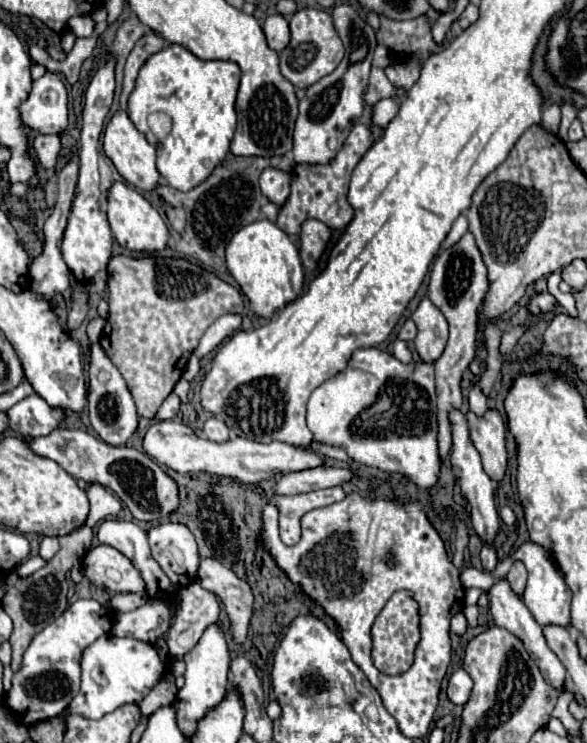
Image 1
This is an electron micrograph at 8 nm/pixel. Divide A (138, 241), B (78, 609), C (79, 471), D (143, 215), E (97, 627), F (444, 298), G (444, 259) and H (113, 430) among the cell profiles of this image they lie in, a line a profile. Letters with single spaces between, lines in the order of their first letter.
A D
B E
C
F G
H

